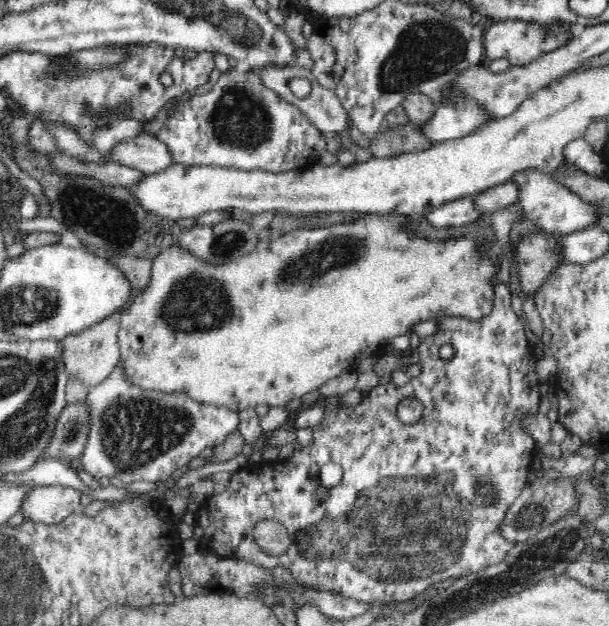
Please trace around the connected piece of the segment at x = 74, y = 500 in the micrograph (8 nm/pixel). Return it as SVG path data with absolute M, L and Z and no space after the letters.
M37 486L25 497L20 512L25 521L63 521L68 515L81 509L78 495L72 487Z

